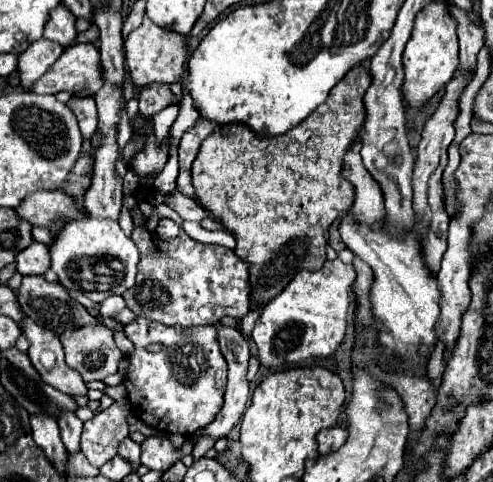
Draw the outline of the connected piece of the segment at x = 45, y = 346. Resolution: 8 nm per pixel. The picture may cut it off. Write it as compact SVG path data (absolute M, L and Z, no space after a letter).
M28 316L22 318L22 330L24 336L30 340L28 356L34 368L40 372L42 380L70 396L88 396L88 388L86 382L82 382L82 376L66 366L64 350L58 336L50 330L40 328Z

